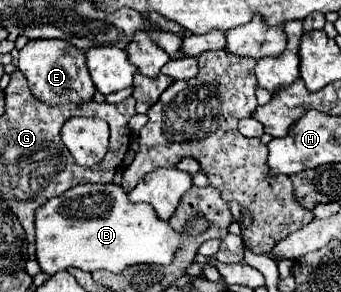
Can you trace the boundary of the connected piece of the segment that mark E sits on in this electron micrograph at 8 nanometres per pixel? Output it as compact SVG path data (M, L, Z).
M60 39L30 41L26 47L20 49L18 69L24 73L34 97L46 105L62 105L62 103L78 105L94 99L96 89L84 61L84 51L76 49L68 41L60 41Z

